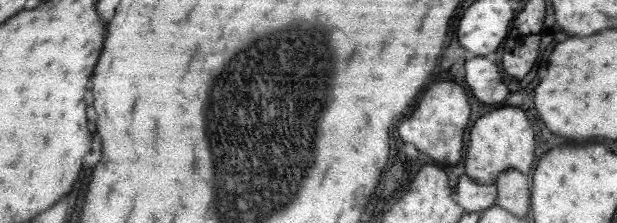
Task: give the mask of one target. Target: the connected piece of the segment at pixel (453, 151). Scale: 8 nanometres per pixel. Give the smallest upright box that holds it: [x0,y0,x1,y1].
[398,83,470,165]

